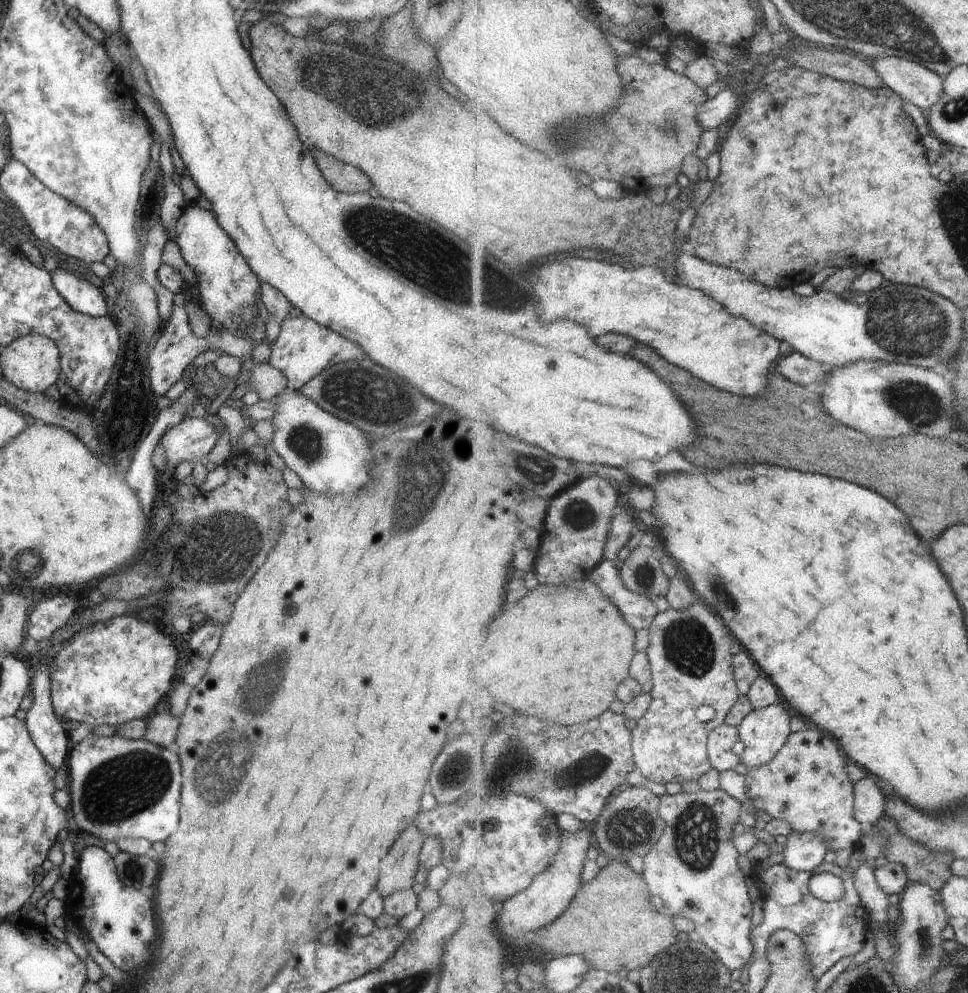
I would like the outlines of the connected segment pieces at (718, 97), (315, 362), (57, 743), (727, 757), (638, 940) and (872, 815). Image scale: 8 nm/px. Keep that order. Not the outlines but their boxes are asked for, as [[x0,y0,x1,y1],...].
[[696,90,739,130],[266,314,367,389],[24,656,68,769],[708,722,741,772],[534,860,679,973],[854,778,885,826]]

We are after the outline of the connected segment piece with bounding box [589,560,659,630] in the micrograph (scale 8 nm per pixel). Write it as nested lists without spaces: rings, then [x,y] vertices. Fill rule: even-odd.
[[[601,561],[589,576],[607,598],[622,612],[624,619],[635,630],[654,624],[658,615],[657,606],[643,594],[626,587],[613,561]]]

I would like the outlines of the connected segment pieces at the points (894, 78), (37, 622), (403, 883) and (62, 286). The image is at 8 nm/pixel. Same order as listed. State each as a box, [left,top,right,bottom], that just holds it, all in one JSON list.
[[870,57,944,113],[27,593,77,640],[374,824,425,900],[49,262,107,317]]

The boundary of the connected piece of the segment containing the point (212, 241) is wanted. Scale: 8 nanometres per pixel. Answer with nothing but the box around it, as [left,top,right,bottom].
[174,202,260,335]

